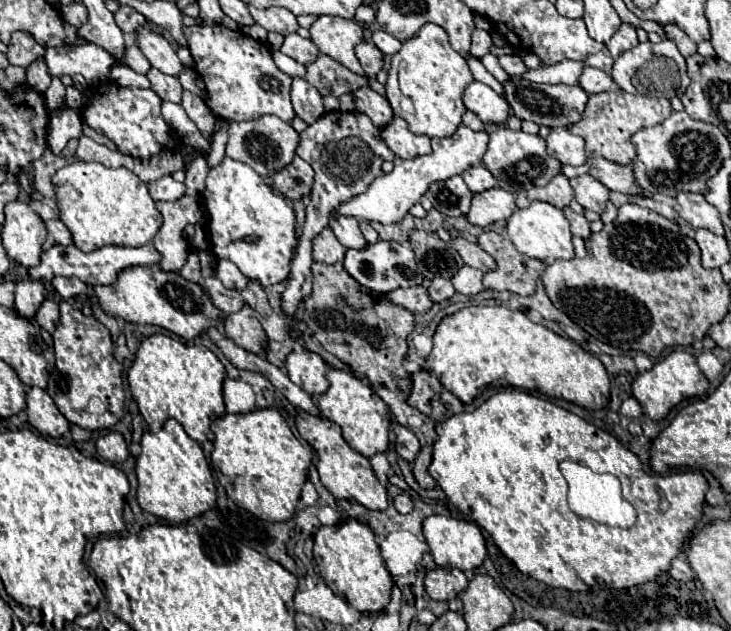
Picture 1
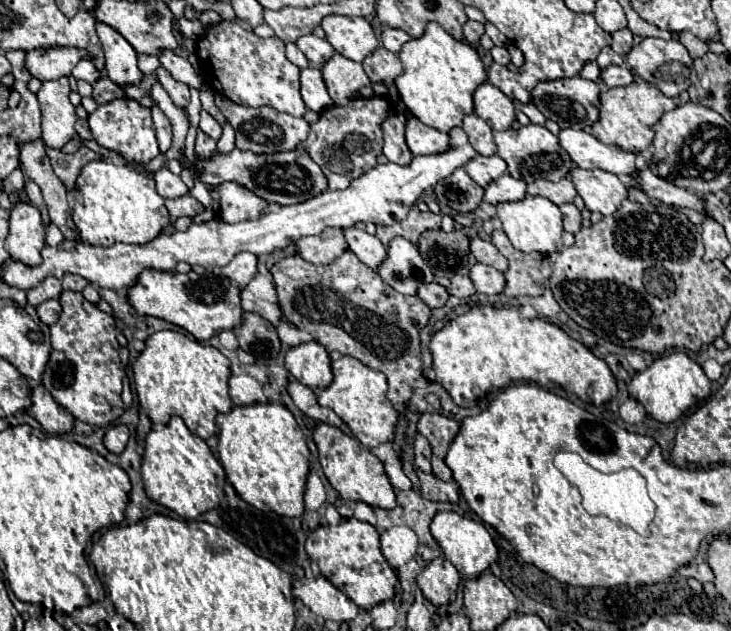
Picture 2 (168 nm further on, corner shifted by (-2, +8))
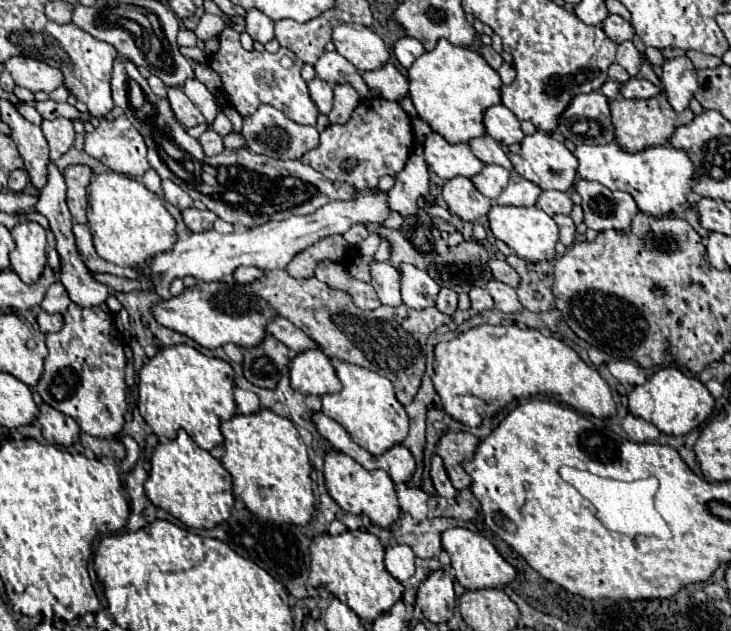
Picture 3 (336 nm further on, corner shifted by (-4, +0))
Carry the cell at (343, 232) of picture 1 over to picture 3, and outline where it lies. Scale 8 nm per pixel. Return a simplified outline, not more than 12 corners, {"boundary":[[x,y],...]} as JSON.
{"boundary":[[371,263],[371,285],[387,307],[399,307],[401,275]]}

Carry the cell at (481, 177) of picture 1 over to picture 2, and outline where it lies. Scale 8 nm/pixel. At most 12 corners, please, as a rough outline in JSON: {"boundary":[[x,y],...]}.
{"boundary":[[477,155],[463,169],[487,187],[507,171],[499,155]]}

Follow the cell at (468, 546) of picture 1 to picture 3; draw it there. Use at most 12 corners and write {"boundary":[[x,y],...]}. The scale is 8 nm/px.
{"boundary":[[447,529],[443,549],[465,589],[503,587],[515,569],[469,529]]}

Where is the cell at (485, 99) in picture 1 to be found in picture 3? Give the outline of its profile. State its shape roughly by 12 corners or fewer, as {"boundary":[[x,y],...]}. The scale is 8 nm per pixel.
{"boundary":[[505,105],[485,111],[485,129],[497,143],[521,143],[519,119]]}

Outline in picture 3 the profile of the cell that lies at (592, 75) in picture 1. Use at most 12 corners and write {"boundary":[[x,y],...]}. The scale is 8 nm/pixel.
{"boundary":[[631,77],[621,87],[625,99],[651,99],[665,89]]}

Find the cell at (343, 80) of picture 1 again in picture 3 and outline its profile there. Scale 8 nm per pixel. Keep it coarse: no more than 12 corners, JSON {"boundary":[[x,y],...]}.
{"boundary":[[347,83],[335,85],[329,123],[347,123],[359,95]]}

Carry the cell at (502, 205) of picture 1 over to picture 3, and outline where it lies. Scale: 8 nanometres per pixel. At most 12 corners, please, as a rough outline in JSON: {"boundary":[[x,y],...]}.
{"boundary":[[511,173],[499,205],[535,205],[541,187]]}

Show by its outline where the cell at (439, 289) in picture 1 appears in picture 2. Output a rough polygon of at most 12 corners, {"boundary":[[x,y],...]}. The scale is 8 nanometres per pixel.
{"boundary":[[465,275],[451,277],[449,295],[469,297],[475,293]]}

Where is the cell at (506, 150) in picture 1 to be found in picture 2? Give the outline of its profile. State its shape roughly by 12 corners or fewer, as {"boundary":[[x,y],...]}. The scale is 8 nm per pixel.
{"boundary":[[543,125],[493,131],[497,155],[525,183],[559,181],[573,163]]}

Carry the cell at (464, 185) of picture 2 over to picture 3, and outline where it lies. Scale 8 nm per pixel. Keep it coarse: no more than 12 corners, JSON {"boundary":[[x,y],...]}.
{"boundary":[[467,177],[445,181],[449,211],[465,221],[487,215],[493,201]]}

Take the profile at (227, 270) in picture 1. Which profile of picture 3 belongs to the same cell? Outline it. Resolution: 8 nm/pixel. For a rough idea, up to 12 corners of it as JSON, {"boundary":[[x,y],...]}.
{"boundary":[[239,267],[233,273],[237,283],[247,285],[263,275],[257,267]]}

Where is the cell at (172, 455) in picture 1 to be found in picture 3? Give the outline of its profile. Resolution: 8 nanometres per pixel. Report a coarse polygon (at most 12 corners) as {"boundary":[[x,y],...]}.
{"boundary":[[185,431],[157,445],[145,493],[193,529],[233,509],[233,477]]}

